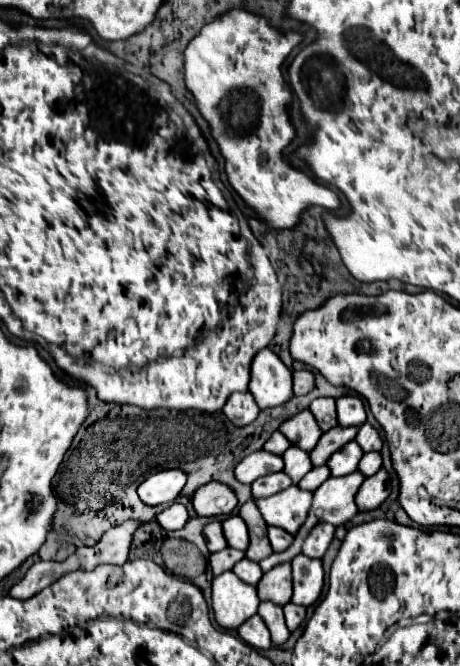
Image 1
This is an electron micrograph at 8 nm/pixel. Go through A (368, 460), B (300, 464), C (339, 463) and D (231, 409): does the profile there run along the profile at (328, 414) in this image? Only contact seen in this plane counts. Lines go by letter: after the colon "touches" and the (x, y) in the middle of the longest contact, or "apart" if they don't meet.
A: apart
B: apart
C: apart
D: apart

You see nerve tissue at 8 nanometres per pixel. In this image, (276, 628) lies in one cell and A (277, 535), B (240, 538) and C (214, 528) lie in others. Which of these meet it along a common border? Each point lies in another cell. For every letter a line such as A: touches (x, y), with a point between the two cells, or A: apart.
A: apart
B: apart
C: apart

